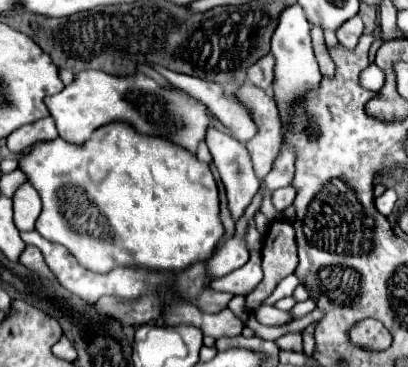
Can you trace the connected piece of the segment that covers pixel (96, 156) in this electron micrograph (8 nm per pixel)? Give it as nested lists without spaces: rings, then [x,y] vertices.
[[[124,121],[98,127],[82,145],[72,145],[60,137],[52,143],[34,143],[18,161],[18,169],[42,199],[36,231],[44,239],[64,245],[84,267],[96,273],[110,271],[116,265],[182,271],[196,261],[208,259],[224,235],[218,217],[218,187],[210,167],[192,151],[168,139],[138,133]]]

